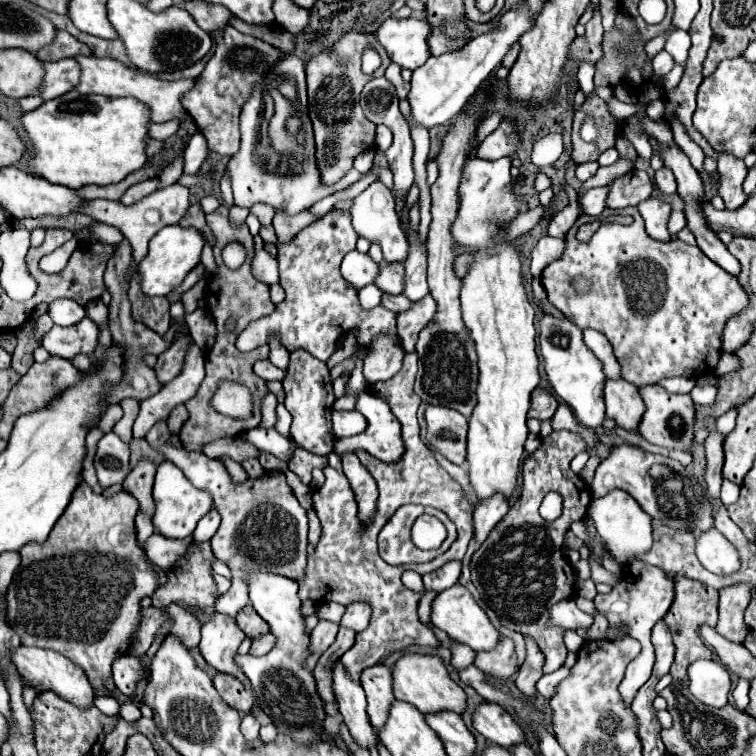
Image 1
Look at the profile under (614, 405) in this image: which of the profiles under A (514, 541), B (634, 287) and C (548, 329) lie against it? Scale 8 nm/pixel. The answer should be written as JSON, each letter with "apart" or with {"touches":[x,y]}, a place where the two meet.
{"A":"apart","B":{"touches":[629,382]},"C":{"touches":[603,398]}}

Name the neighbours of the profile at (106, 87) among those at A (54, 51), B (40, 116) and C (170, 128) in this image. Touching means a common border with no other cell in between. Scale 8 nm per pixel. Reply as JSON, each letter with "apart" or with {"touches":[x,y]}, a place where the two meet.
{"A":{"touches":[82,54]},"B":{"touches":[117,97]},"C":{"touches":[166,120]}}

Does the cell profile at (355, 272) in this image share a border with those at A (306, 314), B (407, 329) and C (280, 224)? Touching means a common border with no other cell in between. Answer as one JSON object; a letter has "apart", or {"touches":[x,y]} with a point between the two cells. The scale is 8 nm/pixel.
{"A":{"touches":[341,273]},"B":"apart","C":"apart"}

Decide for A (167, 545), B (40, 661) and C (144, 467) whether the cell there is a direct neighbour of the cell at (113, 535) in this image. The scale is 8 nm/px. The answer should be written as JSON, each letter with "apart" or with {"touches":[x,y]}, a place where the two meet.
{"A":{"touches":[145,554]},"B":{"touches":[67,658]},"C":{"touches":[133,496]}}

